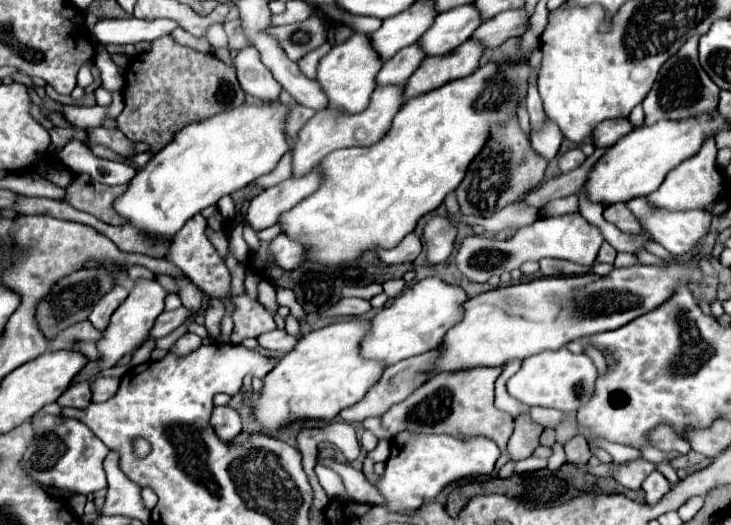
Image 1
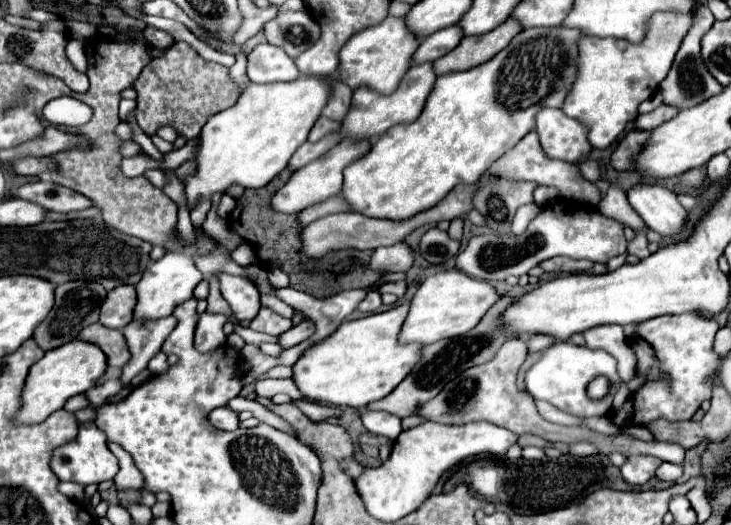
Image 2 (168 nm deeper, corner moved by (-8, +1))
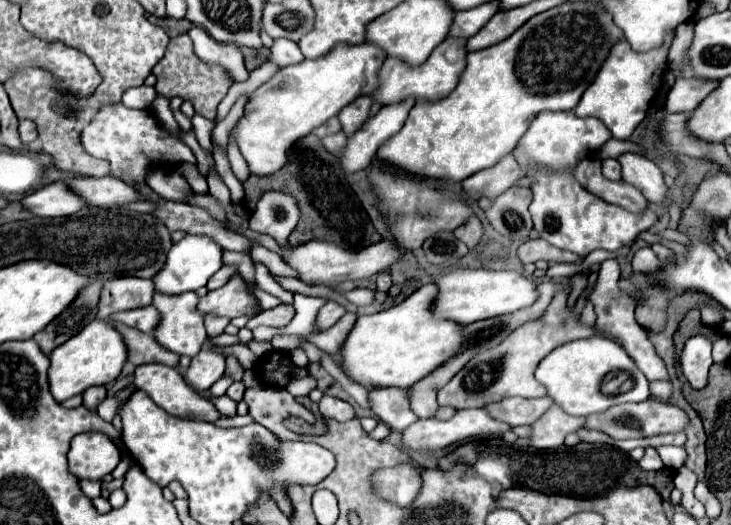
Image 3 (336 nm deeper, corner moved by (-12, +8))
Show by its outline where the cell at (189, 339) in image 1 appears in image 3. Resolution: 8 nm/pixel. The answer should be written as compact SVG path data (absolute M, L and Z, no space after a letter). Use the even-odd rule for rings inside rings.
M206 338L202 350L192 358L190 368L186 370L186 380L200 390L208 390L224 374L224 354L218 352L218 346L212 338Z

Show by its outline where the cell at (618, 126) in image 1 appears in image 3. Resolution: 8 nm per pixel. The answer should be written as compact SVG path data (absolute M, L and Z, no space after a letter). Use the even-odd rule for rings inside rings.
M676 80L666 96L664 112L692 112L714 88L714 80Z

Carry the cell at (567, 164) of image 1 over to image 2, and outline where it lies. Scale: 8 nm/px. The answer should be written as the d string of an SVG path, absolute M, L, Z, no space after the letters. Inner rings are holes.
M586 159L586 161L580 161L578 165L580 165L580 171L582 171L582 175L584 175L588 181L596 183L596 181L600 179L600 165L598 165L594 159Z

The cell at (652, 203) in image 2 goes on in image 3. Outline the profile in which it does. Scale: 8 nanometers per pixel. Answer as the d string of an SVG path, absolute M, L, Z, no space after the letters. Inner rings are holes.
M622 154L618 158L622 164L622 180L642 192L642 196L652 204L668 202L668 188L664 184L664 176L660 168L638 154Z

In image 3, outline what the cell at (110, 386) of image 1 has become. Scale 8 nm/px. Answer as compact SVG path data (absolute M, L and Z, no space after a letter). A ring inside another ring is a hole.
M92 386L92 388L84 390L82 398L84 398L84 406L94 410L94 408L106 398L106 388L104 388L104 386Z

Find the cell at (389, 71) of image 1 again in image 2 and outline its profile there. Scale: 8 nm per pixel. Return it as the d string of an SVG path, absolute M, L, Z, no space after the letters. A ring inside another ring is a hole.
M452 25L446 29L440 29L432 35L428 35L426 39L422 39L418 51L414 53L414 63L426 63L426 61L436 61L442 55L450 53L454 47L458 47L458 43L462 41L464 35L460 35L460 25Z

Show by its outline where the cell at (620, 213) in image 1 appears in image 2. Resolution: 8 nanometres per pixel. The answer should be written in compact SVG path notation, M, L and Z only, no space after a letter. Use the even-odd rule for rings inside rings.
M644 231L642 233L636 233L636 239L628 243L628 253L636 255L640 259L644 259L644 257L650 255L650 251L648 251L648 239L646 239L646 233Z

